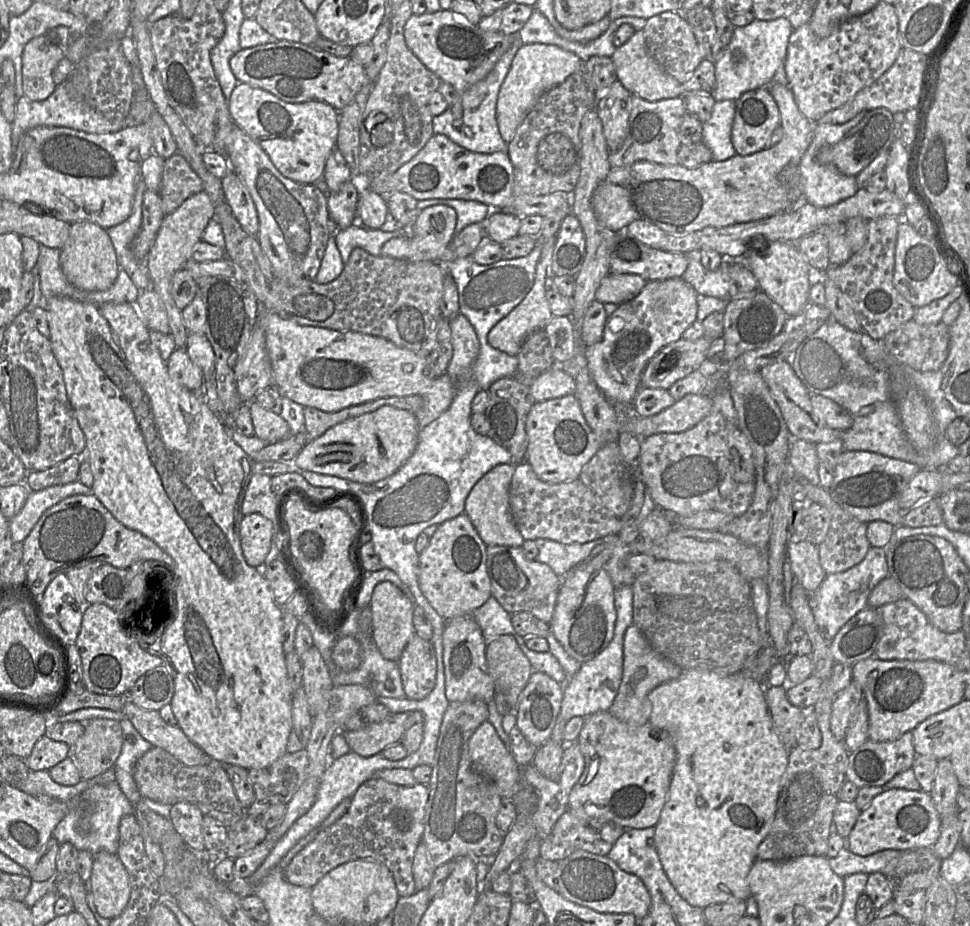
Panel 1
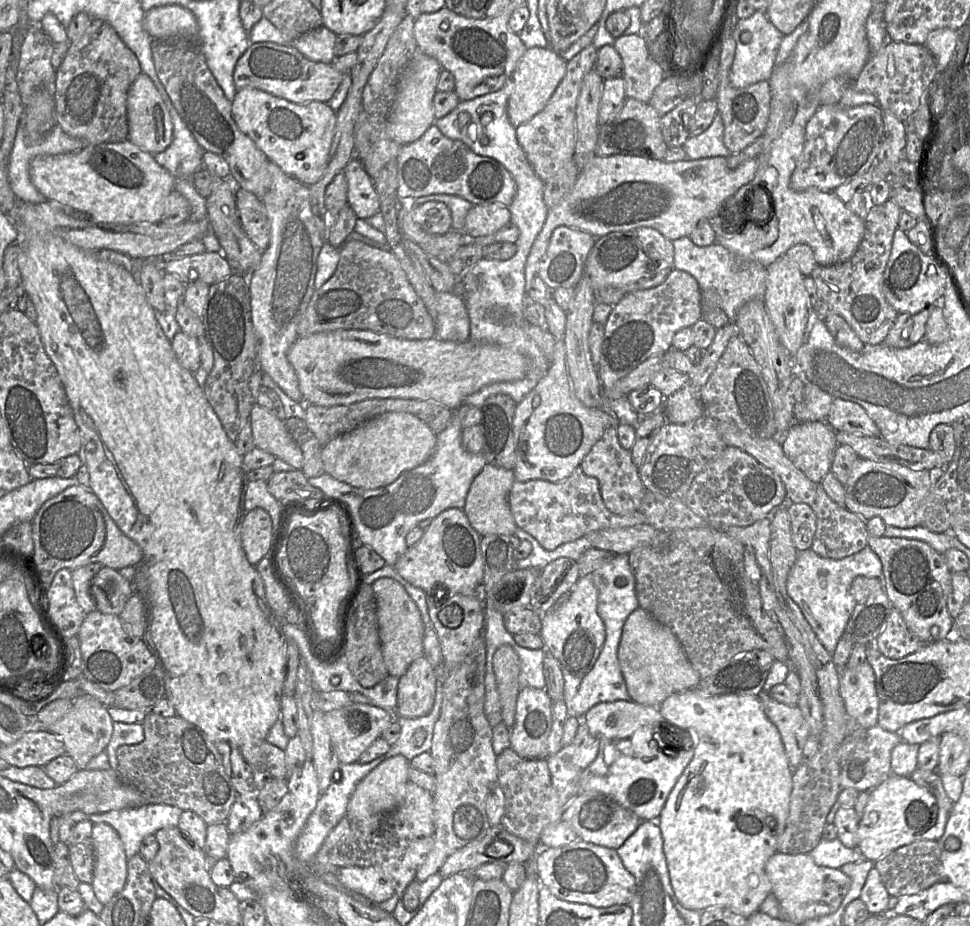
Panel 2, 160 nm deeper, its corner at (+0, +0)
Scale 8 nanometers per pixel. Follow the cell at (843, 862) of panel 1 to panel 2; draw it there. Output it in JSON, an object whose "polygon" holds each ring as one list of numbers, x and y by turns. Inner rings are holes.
{"polygon":[[838,838,830,841,821,839,819,844,808,854,817,865,838,869,844,864,863,859,863,855,858,849,847,848]]}

